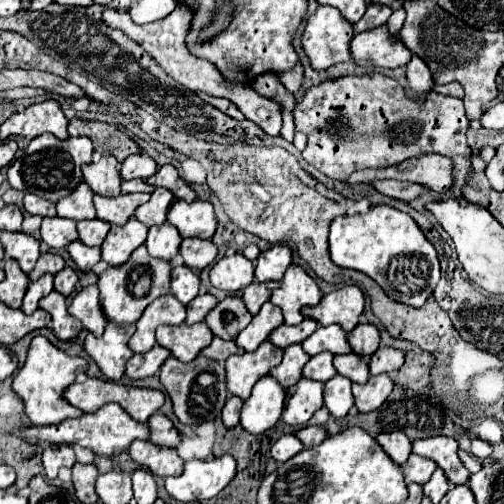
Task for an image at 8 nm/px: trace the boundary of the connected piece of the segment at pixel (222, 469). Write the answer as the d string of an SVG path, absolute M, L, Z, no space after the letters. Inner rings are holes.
M231 455L211 461L187 461L183 475L165 479L165 489L175 501L205 501L227 487L233 475L235 459Z

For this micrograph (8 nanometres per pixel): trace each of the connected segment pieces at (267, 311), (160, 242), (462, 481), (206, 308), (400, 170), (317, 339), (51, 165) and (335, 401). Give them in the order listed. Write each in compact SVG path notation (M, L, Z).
M265 303L261 307L261 311L253 317L253 321L237 335L235 343L237 347L245 349L245 351L253 351L257 349L273 329L277 329L279 325L283 323L283 315L281 315L281 309L275 307L273 303Z
M163 223L161 227L149 229L149 237L147 237L145 247L151 257L171 261L179 253L181 241L183 241L183 237L179 235L179 231L171 223Z
M435 437L435 439L419 439L413 443L413 453L437 463L443 469L445 477L453 485L467 485L469 471L461 463L457 455L457 441L453 437Z
M203 293L199 295L197 299L193 299L189 305L187 305L187 319L185 323L187 325L195 325L199 321L203 321L207 317L207 313L217 305L217 299L209 293Z
M421 155L417 159L407 159L399 167L381 167L355 171L345 183L371 183L375 179L399 179L409 183L419 183L435 193L445 193L455 185L453 161L441 155Z
M329 325L329 327L319 327L311 337L307 337L303 343L303 351L307 355L317 355L323 351L329 351L333 355L345 355L351 351L349 343L347 343L347 335L341 331L341 327L337 325Z
M39 135L13 161L13 165L7 171L7 181L13 189L41 195L43 199L57 203L83 181L81 165L91 163L91 155L93 155L93 143L87 137L69 137L65 141L59 141L55 135Z
M335 375L333 379L329 379L323 389L323 403L333 417L345 417L353 407L351 381L341 375Z

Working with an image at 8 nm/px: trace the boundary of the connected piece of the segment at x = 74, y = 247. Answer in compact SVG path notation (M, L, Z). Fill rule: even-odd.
M73 241L69 247L67 247L71 259L75 261L77 269L87 273L91 271L91 267L101 259L101 249L99 247L85 247L81 245L81 241Z

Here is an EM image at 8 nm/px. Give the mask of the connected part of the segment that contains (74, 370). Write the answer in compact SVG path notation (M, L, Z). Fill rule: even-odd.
M41 335L33 337L27 351L27 359L11 383L15 395L23 401L23 413L29 417L29 421L33 425L49 425L49 423L61 423L63 419L81 415L83 413L81 409L75 409L63 399L63 391L71 383L75 383L77 375L81 375L85 369L87 369L87 361L83 357L71 357L63 353Z

